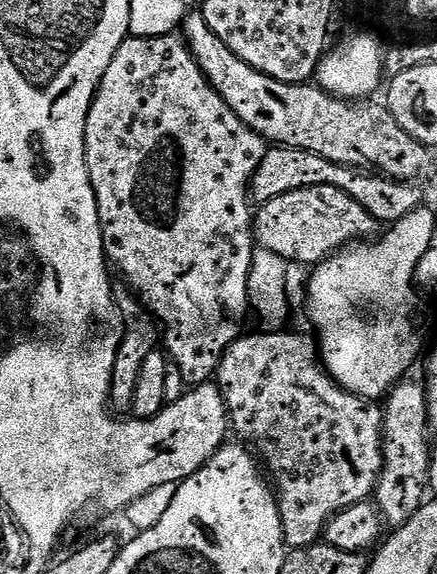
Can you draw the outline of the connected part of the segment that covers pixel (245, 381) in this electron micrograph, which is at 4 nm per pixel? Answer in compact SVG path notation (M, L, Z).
M279 328L274 332L263 332L267 334L244 333L225 352L217 371L217 385L223 394L223 402L227 405L227 417L234 437L236 434L239 437L236 439L240 443L246 444L254 451L273 483L275 500L279 503L283 541L291 550L303 550L306 546L316 545L324 537L329 520L337 512L358 502L366 502L374 495L375 486L379 482L379 473L383 470L383 412L374 401L364 401L332 380L331 375L323 369L322 361L320 361L321 351L312 335L310 338L307 334L286 334L285 331L286 329Z

